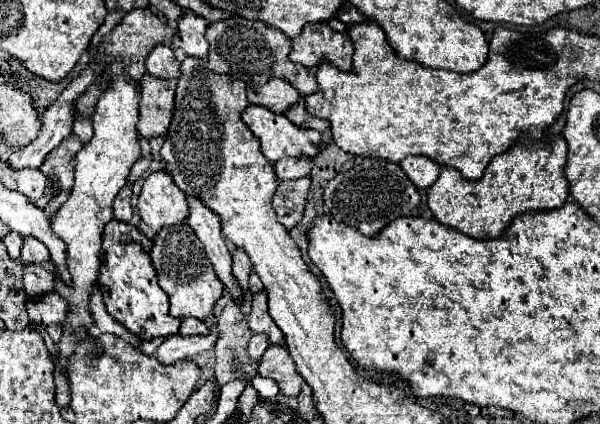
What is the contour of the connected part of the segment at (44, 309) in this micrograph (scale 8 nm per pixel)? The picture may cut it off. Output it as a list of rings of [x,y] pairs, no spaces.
[[[49,293],[45,301],[27,301],[27,311],[35,323],[43,325],[49,331],[55,343],[61,341],[67,313],[69,313],[69,303],[61,299],[59,293]]]

